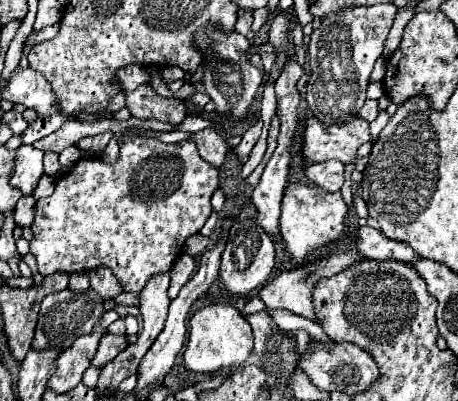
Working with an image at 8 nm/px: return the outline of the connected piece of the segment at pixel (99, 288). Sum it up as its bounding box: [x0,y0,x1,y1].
[89,266,123,300]

